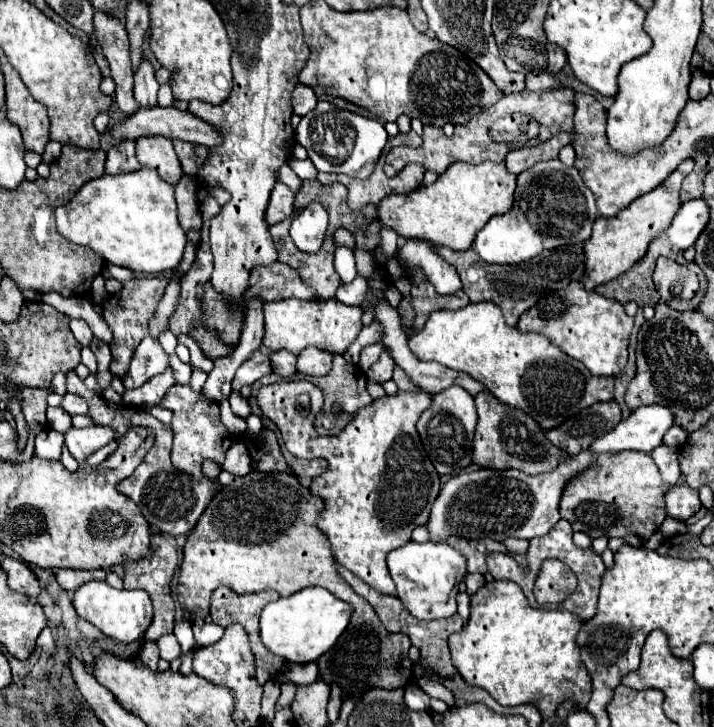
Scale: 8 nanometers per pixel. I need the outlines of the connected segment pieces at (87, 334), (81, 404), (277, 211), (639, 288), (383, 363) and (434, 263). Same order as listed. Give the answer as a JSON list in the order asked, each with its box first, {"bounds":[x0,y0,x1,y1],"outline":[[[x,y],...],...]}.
[{"bounds":[71,320,93,346],"outline":[[[71,320],[71,332],[83,346],[89,346],[89,342],[93,338],[93,332],[89,330],[89,326],[83,320]]]},{"bounds":[61,394,87,416],"outline":[[[65,394],[63,400],[61,400],[61,408],[71,416],[87,414],[87,402],[77,394]]]},{"bounds":[267,182,295,224],"outline":[[[277,182],[273,192],[271,192],[271,200],[269,200],[269,208],[267,208],[267,222],[269,224],[277,224],[285,218],[291,218],[293,214],[293,202],[295,202],[295,192],[291,192],[285,184]]]},{"bounds":[593,234,685,306],"outline":[[[661,234],[657,240],[653,240],[653,244],[649,244],[647,254],[633,268],[629,268],[625,274],[621,274],[615,280],[595,286],[593,290],[597,294],[619,300],[621,304],[637,302],[639,306],[645,306],[645,304],[655,306],[659,302],[659,292],[655,290],[655,284],[653,284],[653,268],[655,268],[655,260],[659,256],[667,256],[677,262],[685,262],[683,254],[677,252],[665,240],[665,234]]]},{"bounds":[367,352,395,382],"outline":[[[383,352],[379,356],[379,360],[369,368],[367,378],[369,378],[369,382],[385,382],[385,380],[391,380],[393,368],[395,368],[395,362],[391,360],[391,356],[387,352]]]},{"bounds":[397,240,461,294],"outline":[[[405,240],[405,244],[397,252],[397,260],[401,266],[407,264],[409,270],[421,268],[427,280],[441,294],[453,294],[461,288],[461,280],[457,270],[437,256],[437,248],[427,240]]]}]

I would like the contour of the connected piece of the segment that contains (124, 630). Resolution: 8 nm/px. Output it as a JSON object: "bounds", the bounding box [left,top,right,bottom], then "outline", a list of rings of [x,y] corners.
{"bounds":[73,582,153,642],"outline":[[[87,582],[73,594],[73,606],[79,618],[97,626],[105,636],[117,642],[135,642],[143,636],[153,618],[149,594],[145,590],[115,590],[107,582]]]}

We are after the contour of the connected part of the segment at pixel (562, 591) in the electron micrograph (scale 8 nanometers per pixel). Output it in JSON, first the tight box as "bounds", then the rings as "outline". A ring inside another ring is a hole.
{"bounds":[533,560,577,604],"outline":[[[545,560],[535,580],[533,594],[539,604],[555,604],[555,602],[563,602],[576,587],[577,577],[567,566],[563,566],[557,560],[551,560],[551,562]],[[569,582],[571,582],[571,588],[569,588]]]}

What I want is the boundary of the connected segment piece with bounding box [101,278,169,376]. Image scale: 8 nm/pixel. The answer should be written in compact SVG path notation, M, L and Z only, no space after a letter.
M135 278L131 282L123 284L123 290L117 294L107 296L105 304L103 304L103 318L109 324L111 332L113 332L113 344L111 344L111 374L113 376L127 376L129 372L129 362L131 362L131 354L135 350L135 346L139 344L139 340L143 340L149 334L149 320L157 310L157 304L165 292L169 280L165 278Z

